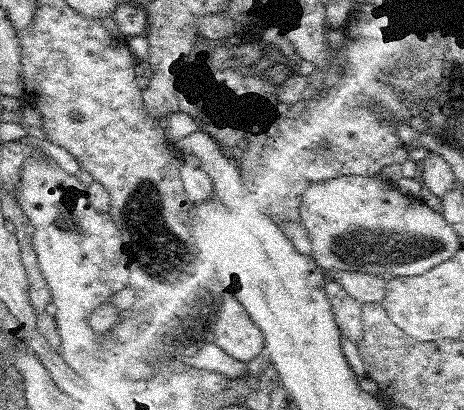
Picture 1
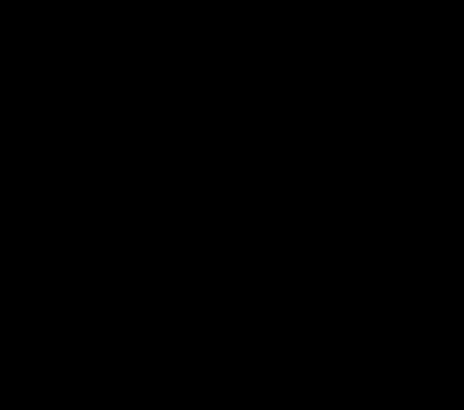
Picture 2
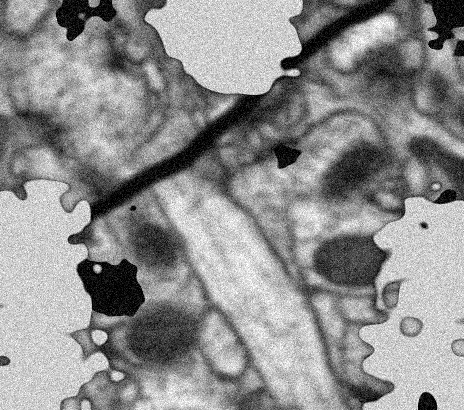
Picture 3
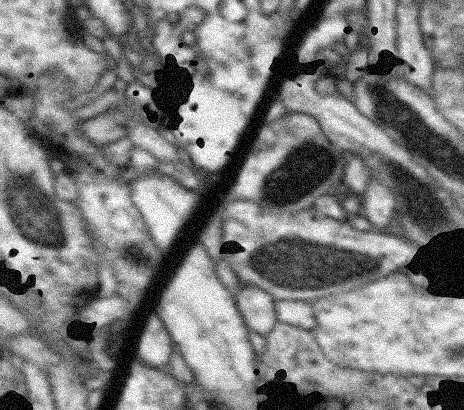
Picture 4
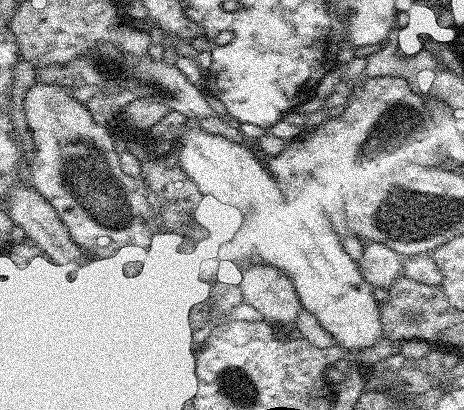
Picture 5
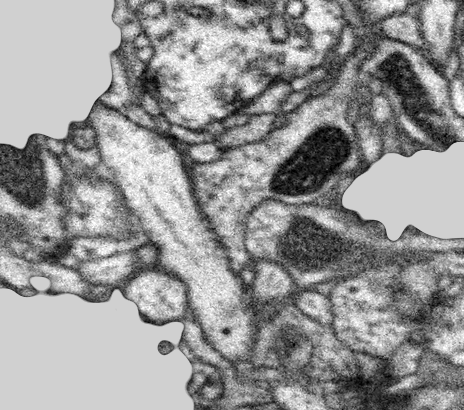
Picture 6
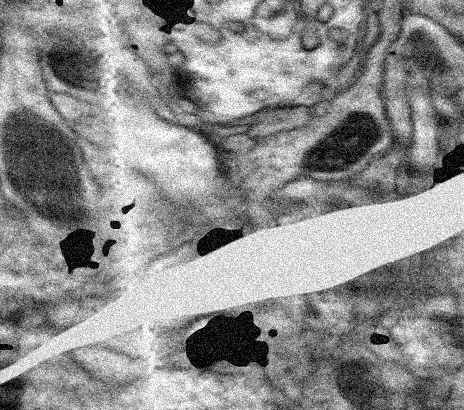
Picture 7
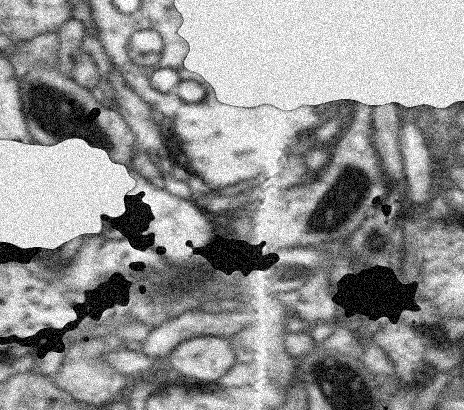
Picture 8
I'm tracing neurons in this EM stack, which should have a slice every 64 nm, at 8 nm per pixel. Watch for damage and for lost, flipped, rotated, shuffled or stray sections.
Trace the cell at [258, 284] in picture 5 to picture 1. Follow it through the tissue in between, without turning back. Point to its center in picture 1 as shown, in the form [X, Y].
[237, 333]

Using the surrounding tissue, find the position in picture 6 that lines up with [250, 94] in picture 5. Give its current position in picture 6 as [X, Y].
[183, 96]

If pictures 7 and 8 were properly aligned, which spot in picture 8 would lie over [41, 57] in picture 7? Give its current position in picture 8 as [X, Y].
[24, 110]

